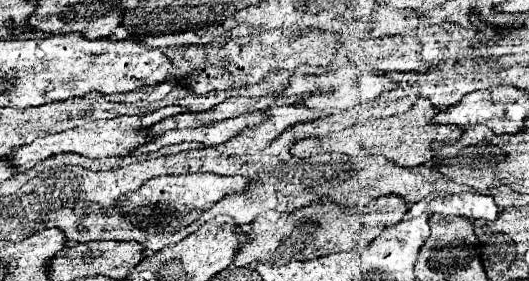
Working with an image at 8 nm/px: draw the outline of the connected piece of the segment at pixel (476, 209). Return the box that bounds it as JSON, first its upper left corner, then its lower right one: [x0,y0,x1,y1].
[408,193,498,221]

